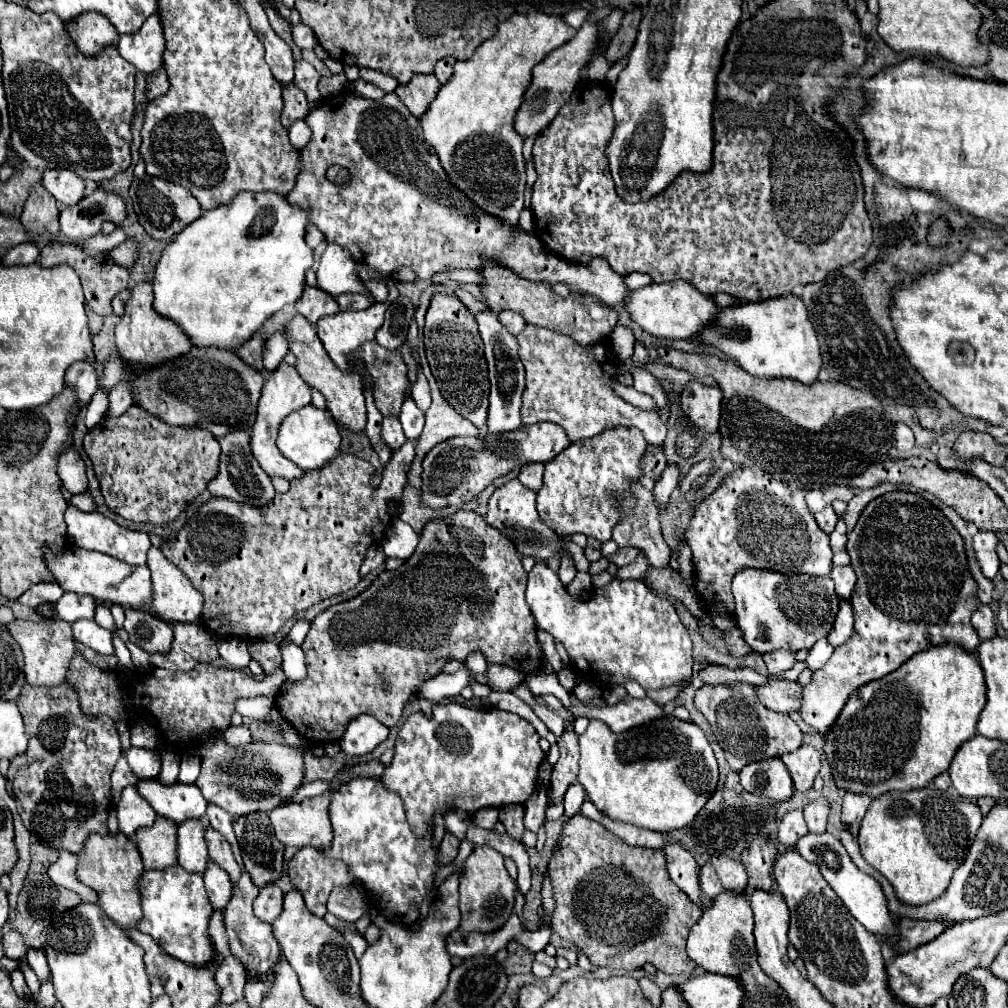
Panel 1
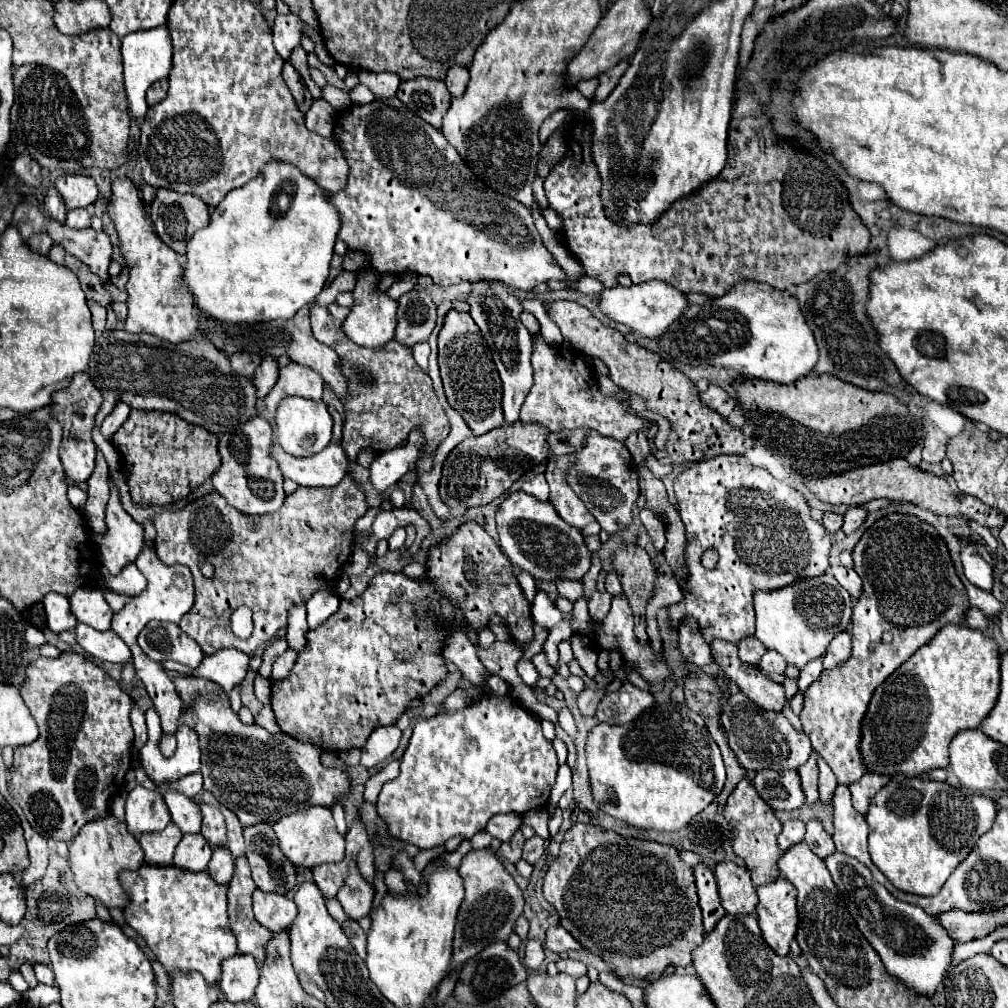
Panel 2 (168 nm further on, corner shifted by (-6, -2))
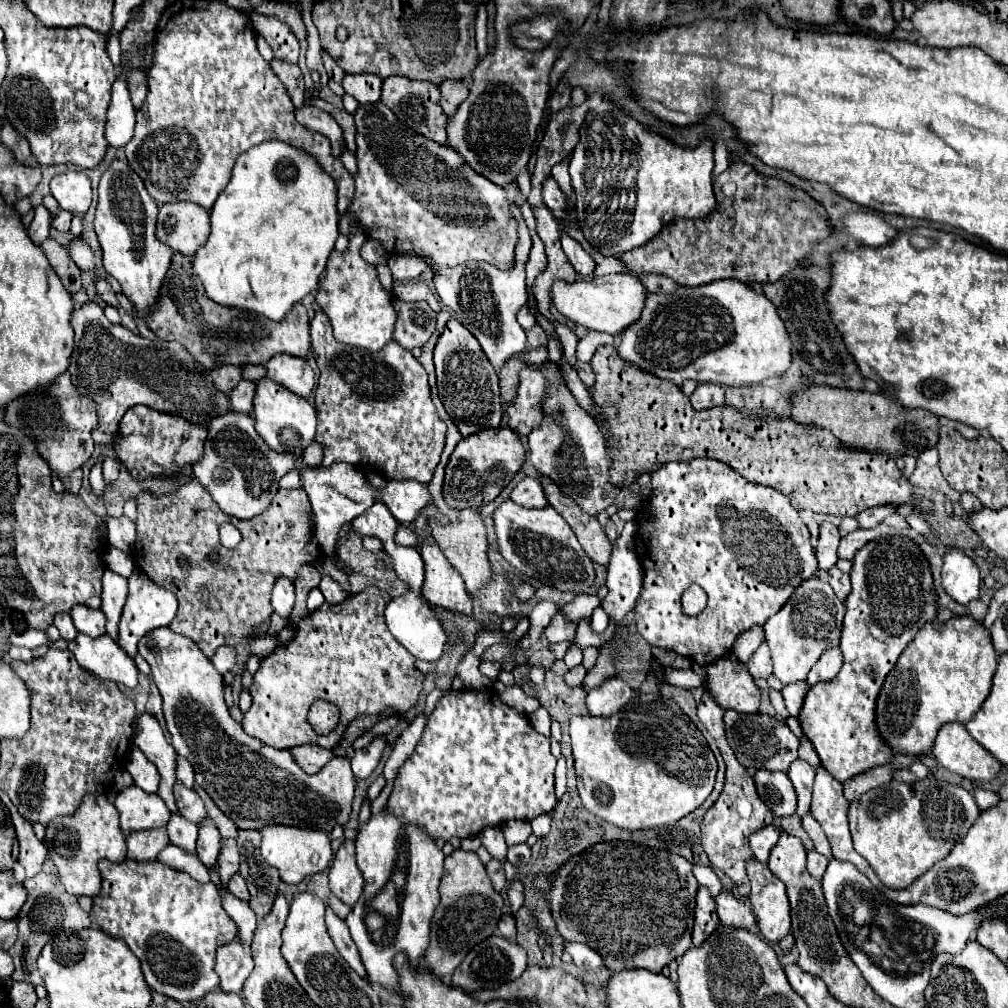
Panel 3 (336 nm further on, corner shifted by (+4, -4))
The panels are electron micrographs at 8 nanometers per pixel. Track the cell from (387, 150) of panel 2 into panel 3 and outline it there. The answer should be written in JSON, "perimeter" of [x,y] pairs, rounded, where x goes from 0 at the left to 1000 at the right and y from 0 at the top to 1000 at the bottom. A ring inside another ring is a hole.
{"perimeter":[[[379,101],[369,103],[369,105],[357,105],[353,115],[351,115],[351,121],[353,121],[353,127],[355,127],[355,133],[353,133],[355,173],[351,175],[351,179],[353,179],[353,192],[351,192],[351,198],[349,198],[349,206],[345,208],[345,214],[337,214],[337,230],[339,232],[345,232],[347,216],[353,214],[357,218],[359,228],[367,236],[379,240],[379,244],[383,246],[385,252],[413,252],[413,254],[421,256],[425,260],[425,264],[452,264],[452,262],[460,262],[460,260],[486,260],[492,266],[500,266],[500,268],[510,266],[510,244],[512,244],[514,232],[512,232],[512,220],[510,220],[510,216],[506,212],[506,202],[502,198],[502,190],[500,190],[498,185],[492,185],[484,177],[480,177],[474,171],[470,171],[450,147],[433,143],[431,139],[425,139],[425,137],[409,131],[407,127],[401,127],[401,123],[397,123],[393,119],[393,115],[387,111],[387,107],[383,107]]]}

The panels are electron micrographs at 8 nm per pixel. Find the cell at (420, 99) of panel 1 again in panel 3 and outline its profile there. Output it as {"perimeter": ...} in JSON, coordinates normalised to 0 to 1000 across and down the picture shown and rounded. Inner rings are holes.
{"perimeter":[[[387,75],[379,81],[379,99],[381,105],[385,105],[393,117],[407,125],[411,131],[435,141],[435,143],[442,143],[444,133],[442,133],[442,121],[444,115],[440,113],[440,109],[437,107],[437,89],[433,83],[429,81],[419,81],[419,79],[407,79],[401,75]]]}

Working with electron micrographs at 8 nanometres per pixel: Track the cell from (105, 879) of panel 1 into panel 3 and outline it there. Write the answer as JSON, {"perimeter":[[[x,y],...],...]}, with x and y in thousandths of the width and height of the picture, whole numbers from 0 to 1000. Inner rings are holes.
{"perimeter":[[[87,788],[73,808],[56,810],[46,819],[44,837],[52,855],[60,863],[60,873],[65,885],[71,889],[95,889],[95,885],[99,885],[101,873],[97,867],[97,853],[107,851],[119,855],[125,851],[125,833],[117,817],[117,806],[105,788]]]}

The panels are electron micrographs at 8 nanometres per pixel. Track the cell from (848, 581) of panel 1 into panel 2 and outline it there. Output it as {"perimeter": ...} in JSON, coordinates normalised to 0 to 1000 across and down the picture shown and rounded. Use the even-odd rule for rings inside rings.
{"perimeter":[[[827,562],[827,563],[825,563],[825,569],[827,569],[827,573],[831,575],[831,579],[843,587],[845,595],[849,595],[849,593],[853,591],[853,587],[855,587],[855,575],[853,575],[853,571],[851,571],[845,563]]]}

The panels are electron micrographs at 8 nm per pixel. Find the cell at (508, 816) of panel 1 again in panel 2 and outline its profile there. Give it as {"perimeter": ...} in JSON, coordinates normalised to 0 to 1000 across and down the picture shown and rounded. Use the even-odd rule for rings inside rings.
{"perimeter":[[[514,823],[504,835],[500,835],[498,839],[496,839],[496,845],[498,845],[498,849],[502,851],[502,853],[506,853],[508,857],[512,855],[512,853],[516,853],[516,847],[518,847],[518,837],[520,837],[520,829],[518,829],[518,823]]]}

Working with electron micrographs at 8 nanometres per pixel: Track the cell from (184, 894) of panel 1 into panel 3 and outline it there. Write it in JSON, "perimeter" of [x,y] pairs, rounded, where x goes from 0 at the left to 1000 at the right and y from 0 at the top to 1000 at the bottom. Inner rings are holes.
{"perimeter":[[[125,851],[117,857],[99,853],[97,863],[101,869],[101,883],[91,891],[93,897],[89,911],[101,925],[121,931],[127,937],[127,940],[141,954],[143,970],[153,984],[173,990],[175,994],[190,994],[216,980],[218,970],[212,964],[214,940],[234,931],[234,917],[226,913],[226,907],[218,897],[218,887],[214,885],[214,881],[210,881],[208,875],[194,877],[194,873],[190,873],[185,865],[173,863],[159,853],[135,855]]]}

